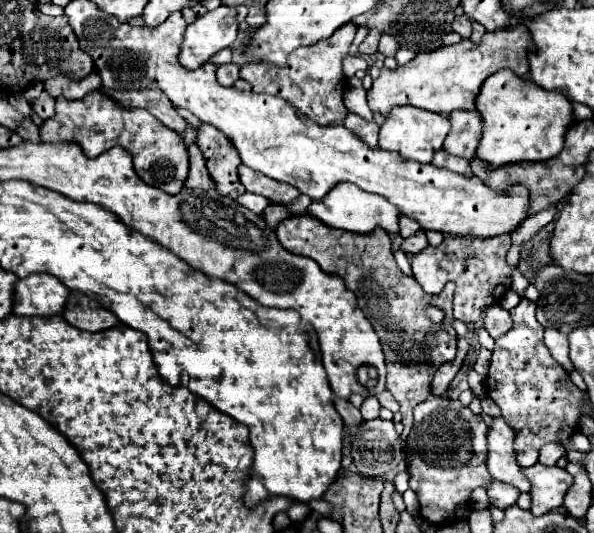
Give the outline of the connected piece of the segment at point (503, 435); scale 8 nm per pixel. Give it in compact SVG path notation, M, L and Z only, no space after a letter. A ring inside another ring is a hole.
M502 417L494 419L490 433L488 433L488 471L492 479L508 483L522 493L530 493L532 485L524 477L522 467L516 461L516 451L514 451L514 439L516 431L502 421Z

